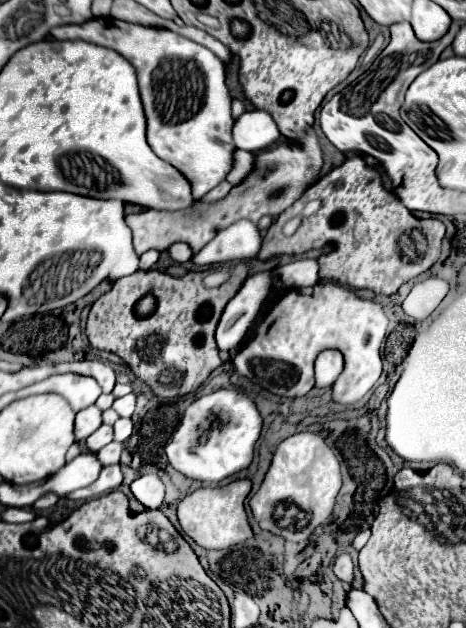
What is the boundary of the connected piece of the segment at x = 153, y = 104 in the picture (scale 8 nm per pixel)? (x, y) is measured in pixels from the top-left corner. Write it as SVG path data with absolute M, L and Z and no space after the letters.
M93 18L85 24L67 24L55 26L51 30L57 40L85 40L91 44L99 44L119 52L129 64L133 64L137 72L141 102L147 116L147 142L155 150L159 158L179 168L193 186L193 198L203 198L209 190L213 190L221 180L225 180L227 172L233 164L233 116L231 116L231 96L225 86L225 64L205 46L191 42L185 36L179 36L165 28L139 26L115 18Z

